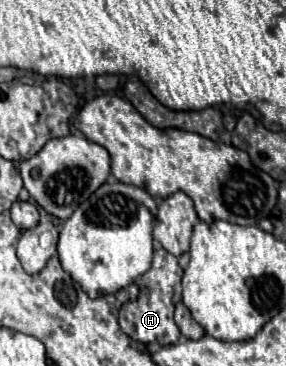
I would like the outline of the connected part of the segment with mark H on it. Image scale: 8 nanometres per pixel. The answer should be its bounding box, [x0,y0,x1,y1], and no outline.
[118,249,182,347]

